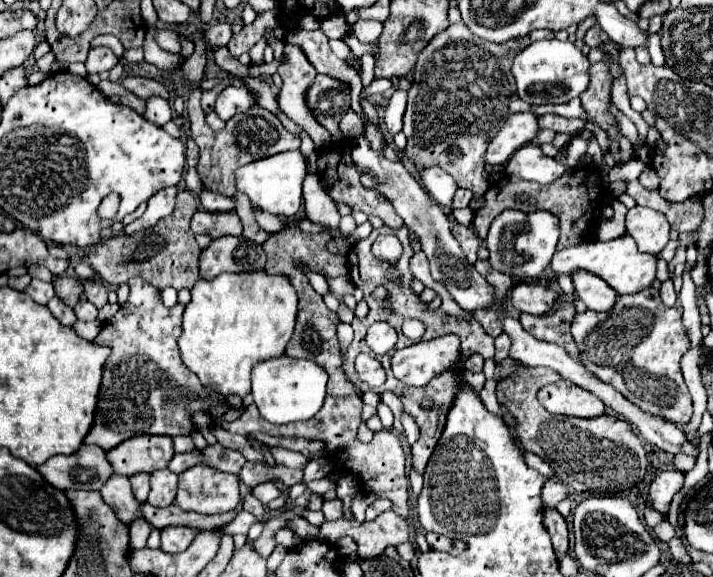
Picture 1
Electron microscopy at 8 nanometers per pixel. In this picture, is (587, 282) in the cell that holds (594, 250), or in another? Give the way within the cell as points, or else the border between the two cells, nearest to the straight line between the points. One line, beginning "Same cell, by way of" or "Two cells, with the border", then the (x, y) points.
Two cells, with the border (571, 276), (571, 273), (577, 269), (590, 271), (601, 277), (603, 281), (606, 281), (618, 294)

